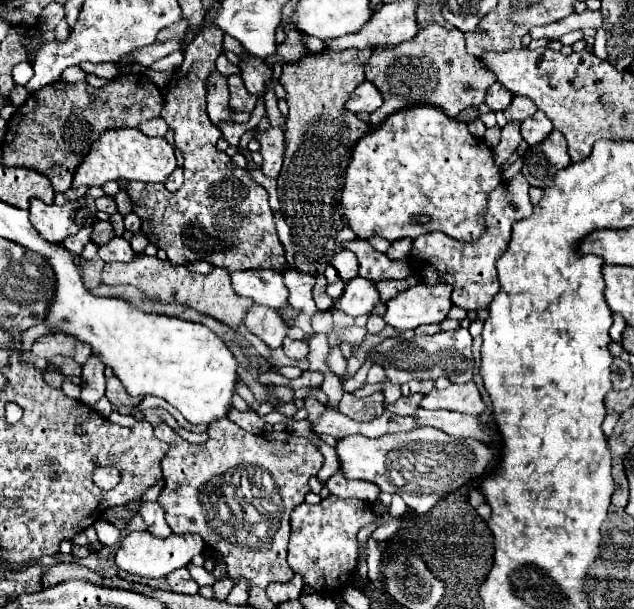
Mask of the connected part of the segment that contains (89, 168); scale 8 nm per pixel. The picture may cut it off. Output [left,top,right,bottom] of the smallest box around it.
[72,128,176,188]

